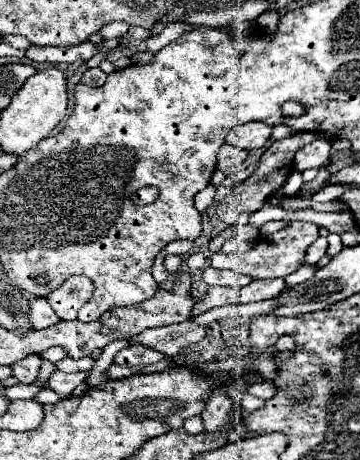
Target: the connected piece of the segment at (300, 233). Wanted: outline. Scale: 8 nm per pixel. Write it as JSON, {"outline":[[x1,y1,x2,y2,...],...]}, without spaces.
{"outline":[[293,221,289,227,277,231,271,237,261,237,253,249,247,253,215,253,211,257,211,267,215,269,235,269,237,273,249,275,253,279,265,279,265,277,287,277,293,273,305,259,307,247,319,237,319,226,303,221]]}

